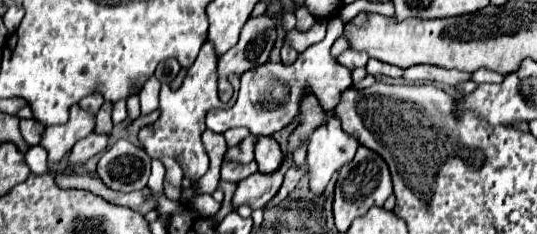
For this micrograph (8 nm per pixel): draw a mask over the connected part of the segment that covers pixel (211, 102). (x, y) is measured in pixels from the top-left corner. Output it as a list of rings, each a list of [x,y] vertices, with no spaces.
[[[206,42],[196,58],[196,62],[188,68],[184,84],[178,90],[171,90],[168,84],[161,85],[159,109],[162,110],[162,114],[160,114],[160,120],[142,128],[138,134],[138,140],[150,158],[164,158],[164,156],[174,158],[182,166],[184,174],[192,180],[202,178],[208,170],[208,154],[206,154],[202,140],[200,140],[202,132],[206,130],[206,124],[204,124],[206,112],[212,108],[228,109],[232,107],[236,102],[240,88],[239,77],[236,75],[228,76],[233,88],[233,95],[227,103],[220,102],[216,66],[218,66],[218,56],[214,52],[214,46],[212,46],[212,42]]]

